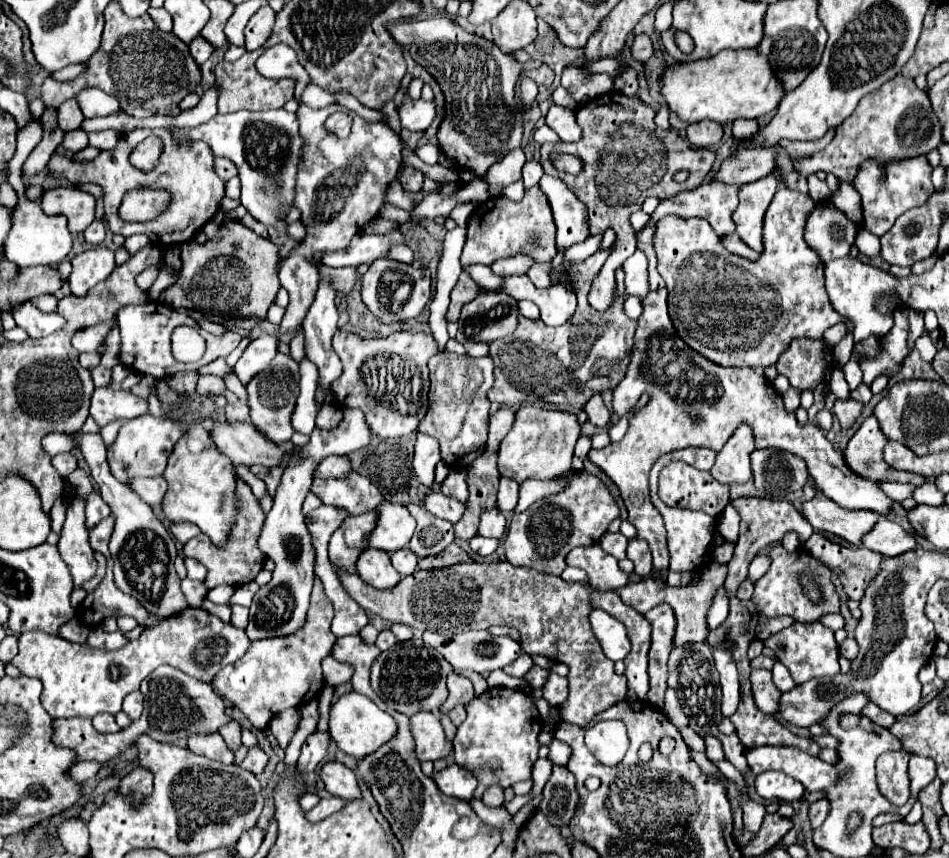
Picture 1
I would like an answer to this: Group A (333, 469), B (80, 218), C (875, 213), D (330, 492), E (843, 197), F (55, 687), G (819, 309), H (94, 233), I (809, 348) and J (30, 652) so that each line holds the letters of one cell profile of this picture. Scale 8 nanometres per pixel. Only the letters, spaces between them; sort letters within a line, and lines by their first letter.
A
B
C
D
E
F J
G
H
I

